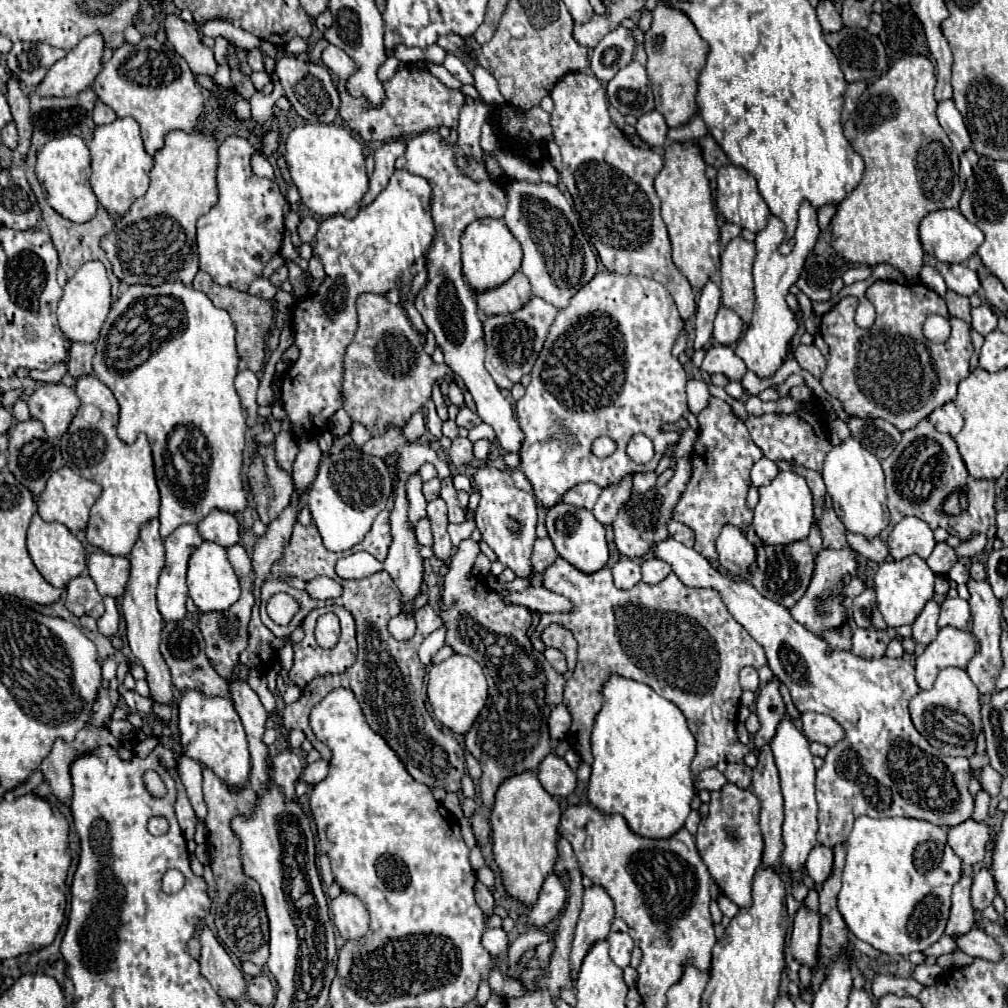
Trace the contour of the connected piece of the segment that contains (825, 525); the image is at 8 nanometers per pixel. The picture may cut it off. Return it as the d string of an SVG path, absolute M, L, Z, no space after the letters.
M825 506L825 514L819 522L821 528L821 536L823 536L823 546L825 548L843 548L849 546L845 540L845 526L843 522L837 518L837 514Z

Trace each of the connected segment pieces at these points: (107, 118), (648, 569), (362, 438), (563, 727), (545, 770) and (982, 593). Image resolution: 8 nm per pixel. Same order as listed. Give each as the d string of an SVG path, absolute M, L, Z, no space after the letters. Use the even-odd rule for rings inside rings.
M101 102L95 104L95 108L93 108L93 122L95 122L97 126L109 124L109 122L115 122L115 120L117 120L117 116L115 116L115 112L113 112L109 106L105 106L105 104L101 104Z
M647 558L641 564L641 572L643 572L645 584L659 584L661 580L665 580L671 574L671 566L659 558Z
M353 422L351 424L351 438L357 446L363 446L371 438L371 434L369 434L369 430L365 430L365 426L361 426L359 422Z
M559 704L551 716L549 716L549 734L553 740L563 740L565 734L569 732L571 726L571 718L569 718L569 710L565 704Z
M557 754L545 756L545 760L539 764L537 774L543 788L553 796L569 796L577 786L575 770L565 762L565 758Z
M969 578L967 582L967 588L969 588L969 606L971 606L971 616L973 616L973 628L971 632L975 634L975 638L979 640L979 652L971 658L969 666L967 666L967 674L973 684L977 686L977 690L981 694L985 692L991 692L993 686L995 686L995 680L1003 668L1003 660L1001 660L1001 650L999 650L999 636L1001 636L1001 602L995 598L989 582L975 582L973 578Z

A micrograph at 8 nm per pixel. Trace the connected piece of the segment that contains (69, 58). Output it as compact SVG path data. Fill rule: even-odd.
M91 34L83 38L63 60L49 68L35 92L39 96L75 96L77 92L87 90L101 70L103 52L103 34Z

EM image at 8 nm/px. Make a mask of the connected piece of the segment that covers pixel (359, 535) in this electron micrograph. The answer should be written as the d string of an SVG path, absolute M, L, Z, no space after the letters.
M343 448L337 454L323 456L307 504L325 548L343 552L357 546L369 532L375 516L385 508L389 494L391 476L381 458L363 454L359 448Z

